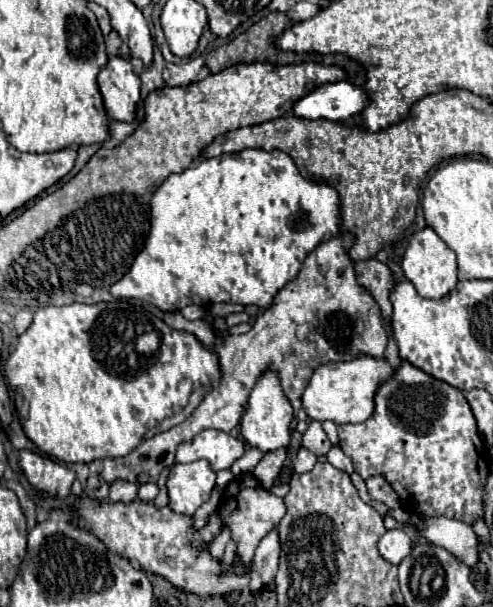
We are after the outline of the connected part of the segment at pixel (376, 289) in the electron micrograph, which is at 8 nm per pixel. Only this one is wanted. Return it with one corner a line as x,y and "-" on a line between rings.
366,259
366,261
356,263
356,277
358,277
358,283
364,285
374,295
374,299
378,301
378,305
382,309
382,317
384,317
386,325
390,325
392,303
388,297
396,285
392,271
376,259

